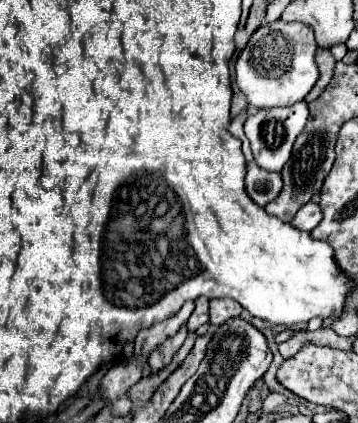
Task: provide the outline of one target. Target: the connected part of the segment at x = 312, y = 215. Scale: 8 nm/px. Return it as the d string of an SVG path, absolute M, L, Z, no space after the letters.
M308 202L306 206L302 206L302 208L298 210L298 214L296 214L294 220L292 220L292 226L296 226L298 230L310 232L310 230L314 230L320 222L322 222L322 210L320 210L320 206L314 204L314 202Z

